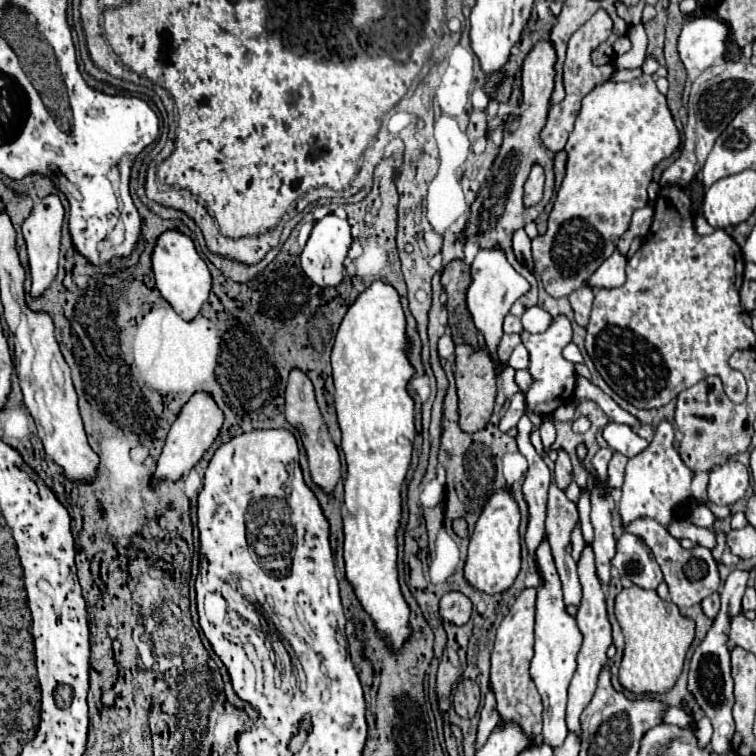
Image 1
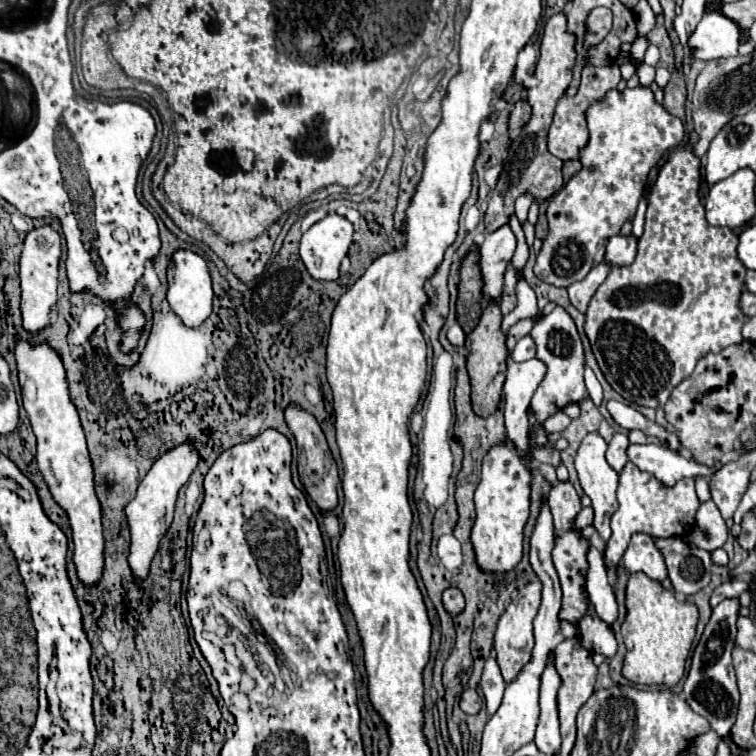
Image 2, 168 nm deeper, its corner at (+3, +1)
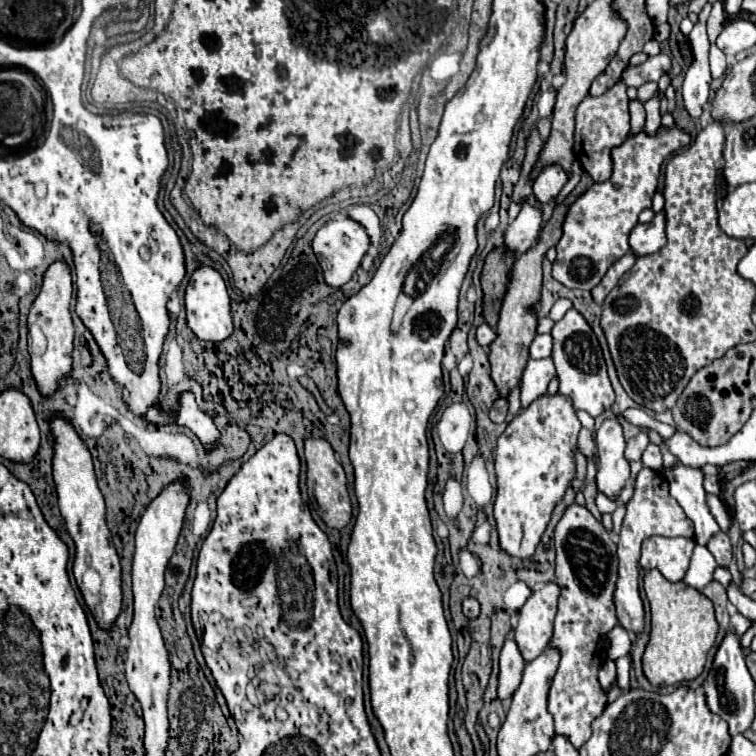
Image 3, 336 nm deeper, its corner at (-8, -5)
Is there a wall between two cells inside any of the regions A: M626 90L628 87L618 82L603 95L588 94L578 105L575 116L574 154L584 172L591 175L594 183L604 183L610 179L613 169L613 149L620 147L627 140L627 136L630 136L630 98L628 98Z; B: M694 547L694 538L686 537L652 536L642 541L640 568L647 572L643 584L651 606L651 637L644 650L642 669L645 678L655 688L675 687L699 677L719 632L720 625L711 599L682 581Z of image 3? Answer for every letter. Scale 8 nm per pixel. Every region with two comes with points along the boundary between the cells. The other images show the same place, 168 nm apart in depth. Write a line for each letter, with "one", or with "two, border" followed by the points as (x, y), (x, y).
A: one
B: two, border (647, 572), (651, 568), (656, 568), (669, 580), (681, 581)

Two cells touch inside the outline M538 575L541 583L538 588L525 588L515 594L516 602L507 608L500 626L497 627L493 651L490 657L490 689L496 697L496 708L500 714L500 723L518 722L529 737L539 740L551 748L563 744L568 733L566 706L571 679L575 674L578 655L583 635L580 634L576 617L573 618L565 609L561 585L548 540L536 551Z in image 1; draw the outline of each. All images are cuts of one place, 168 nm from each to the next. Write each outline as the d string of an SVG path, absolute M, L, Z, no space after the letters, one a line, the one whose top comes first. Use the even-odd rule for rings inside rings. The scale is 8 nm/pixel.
M548 540L536 551L538 575L541 583L537 588L536 616L534 627L534 656L530 662L530 676L542 698L542 729L539 742L557 748L563 744L568 733L566 706L571 679L575 674L578 655L583 635L580 634L576 617L573 618L565 609L561 585Z
M529 587L515 594L516 602L507 608L497 627L493 651L490 657L490 689L496 697L500 723L518 722L529 737L537 740L542 729L543 703L530 676L530 662L534 656L534 627L537 588Z

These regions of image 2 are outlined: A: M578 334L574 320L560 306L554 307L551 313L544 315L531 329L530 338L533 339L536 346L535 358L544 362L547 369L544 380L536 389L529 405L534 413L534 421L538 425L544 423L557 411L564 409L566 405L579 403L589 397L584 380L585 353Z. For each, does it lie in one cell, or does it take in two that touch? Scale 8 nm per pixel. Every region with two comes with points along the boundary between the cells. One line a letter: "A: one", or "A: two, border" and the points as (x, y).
A: one

